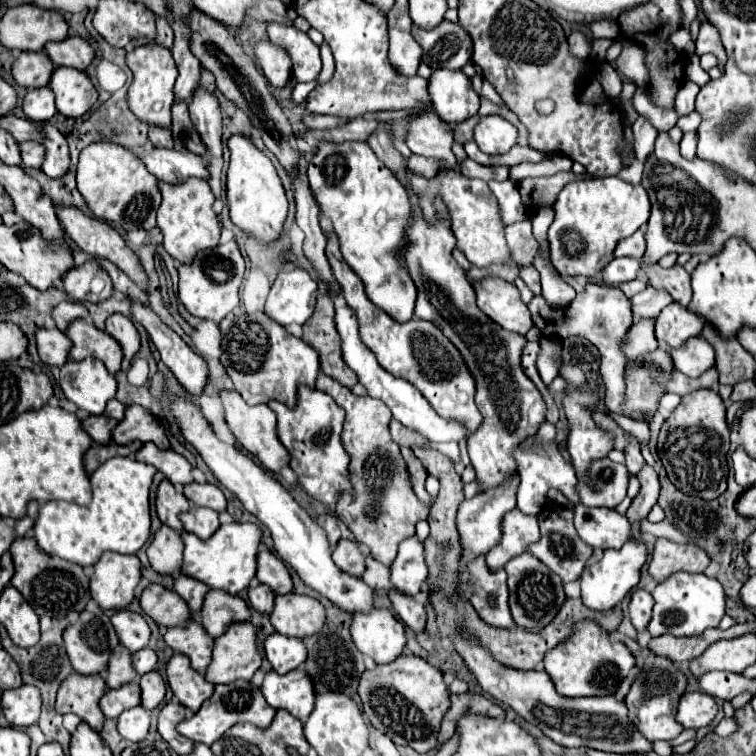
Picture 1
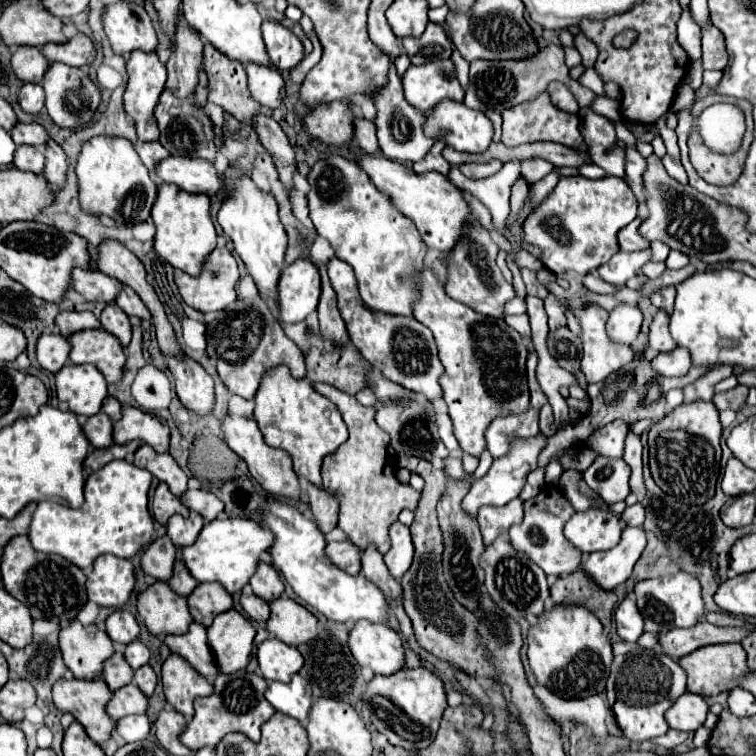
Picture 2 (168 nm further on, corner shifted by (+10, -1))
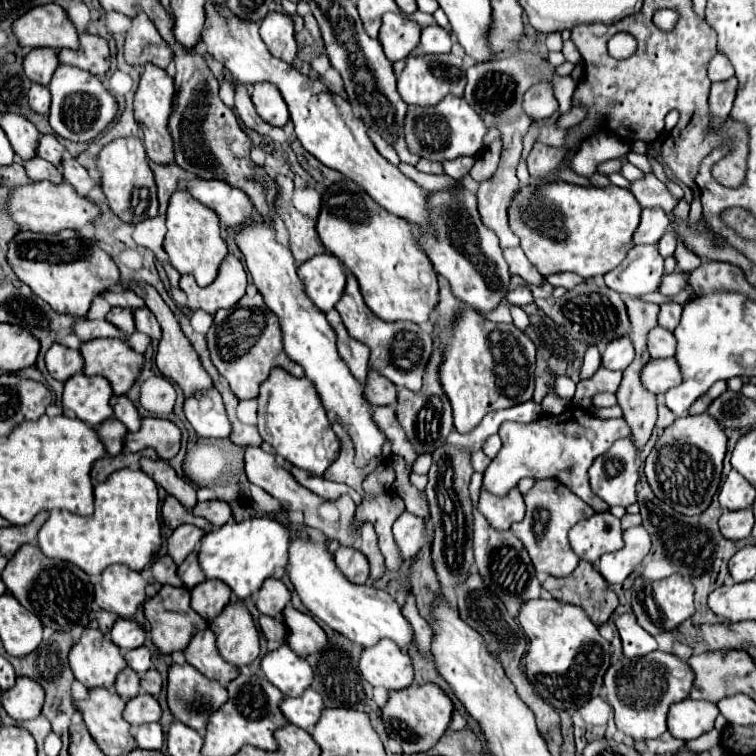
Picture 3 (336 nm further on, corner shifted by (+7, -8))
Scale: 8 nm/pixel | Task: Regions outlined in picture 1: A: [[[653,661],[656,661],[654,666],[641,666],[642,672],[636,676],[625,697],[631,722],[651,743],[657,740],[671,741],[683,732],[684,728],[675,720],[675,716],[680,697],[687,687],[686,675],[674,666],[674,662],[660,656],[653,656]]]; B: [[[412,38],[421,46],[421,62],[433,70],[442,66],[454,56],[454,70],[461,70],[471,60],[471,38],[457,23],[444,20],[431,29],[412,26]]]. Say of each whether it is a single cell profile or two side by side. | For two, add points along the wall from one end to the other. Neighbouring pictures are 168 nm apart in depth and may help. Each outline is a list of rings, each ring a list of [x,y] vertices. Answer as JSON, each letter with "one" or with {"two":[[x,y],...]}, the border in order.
{"A":"one","B":"one"}

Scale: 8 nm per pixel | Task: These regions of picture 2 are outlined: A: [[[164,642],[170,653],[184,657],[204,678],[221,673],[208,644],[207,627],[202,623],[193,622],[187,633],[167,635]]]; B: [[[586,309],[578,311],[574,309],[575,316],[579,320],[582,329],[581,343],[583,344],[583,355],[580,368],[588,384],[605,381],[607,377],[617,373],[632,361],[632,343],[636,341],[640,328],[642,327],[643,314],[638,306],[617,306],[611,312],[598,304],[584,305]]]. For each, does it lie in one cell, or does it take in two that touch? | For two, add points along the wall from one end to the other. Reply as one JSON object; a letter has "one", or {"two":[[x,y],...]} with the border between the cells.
{"A":"one","B":{"two":[[609,312],[604,325],[607,336],[613,342],[630,347]]}}

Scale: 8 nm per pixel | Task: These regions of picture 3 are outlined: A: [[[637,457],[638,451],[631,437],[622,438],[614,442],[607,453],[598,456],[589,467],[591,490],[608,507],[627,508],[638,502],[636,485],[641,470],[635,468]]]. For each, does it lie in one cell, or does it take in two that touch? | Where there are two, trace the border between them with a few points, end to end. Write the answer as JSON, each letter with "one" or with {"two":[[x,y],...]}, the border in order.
{"A":"one"}

